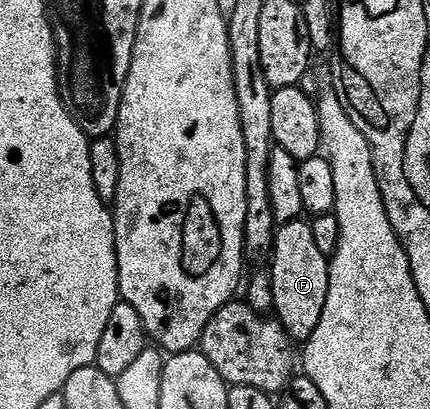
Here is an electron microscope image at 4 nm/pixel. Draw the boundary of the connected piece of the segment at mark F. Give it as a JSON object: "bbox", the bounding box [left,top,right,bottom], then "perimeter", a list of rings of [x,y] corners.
{"bbox":[270,219,330,342],"perimeter":[[[304,219],[279,226],[270,253],[273,255],[270,272],[275,318],[293,342],[306,342],[310,335],[314,335],[314,327],[318,327],[318,319],[322,319],[322,307],[326,307],[326,295],[330,287],[330,257],[318,251],[311,224]]]}

